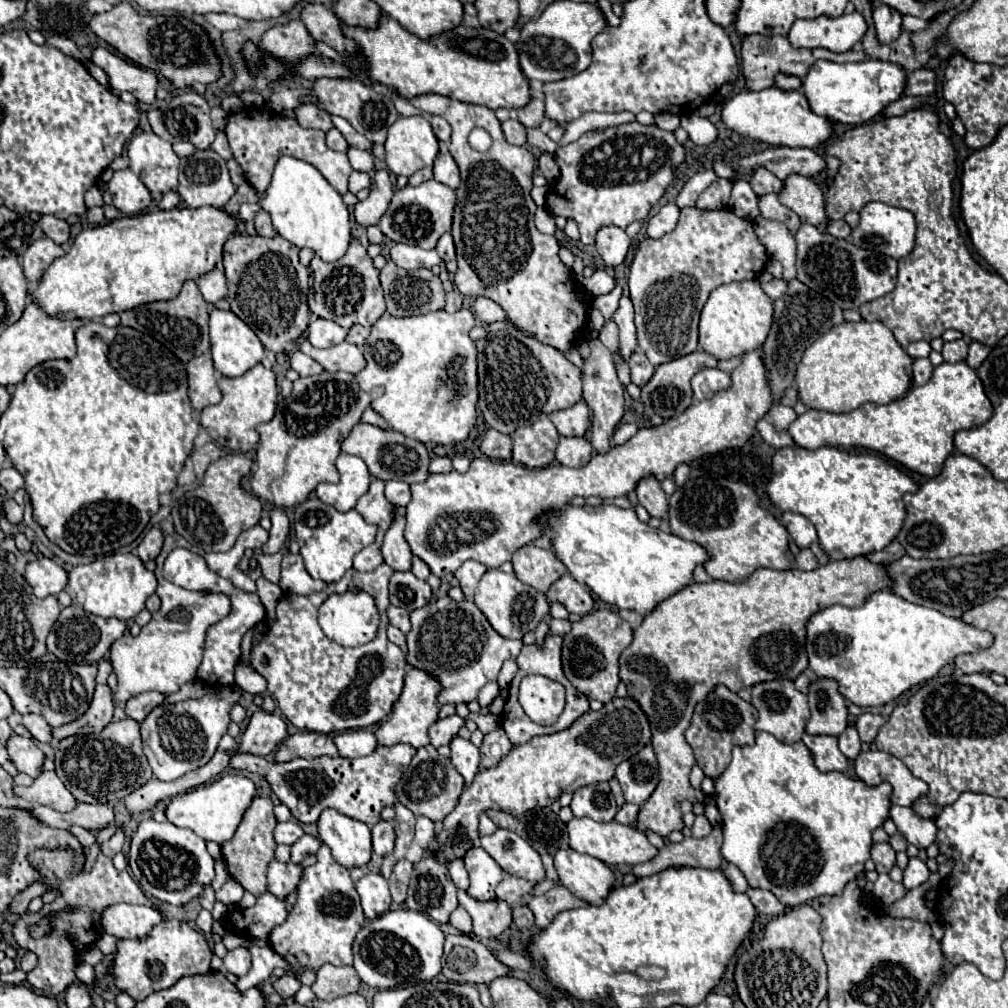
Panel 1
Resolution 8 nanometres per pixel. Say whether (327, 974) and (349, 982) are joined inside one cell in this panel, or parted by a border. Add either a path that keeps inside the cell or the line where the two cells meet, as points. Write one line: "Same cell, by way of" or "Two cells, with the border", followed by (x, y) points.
Same cell, by way of (338, 977)

